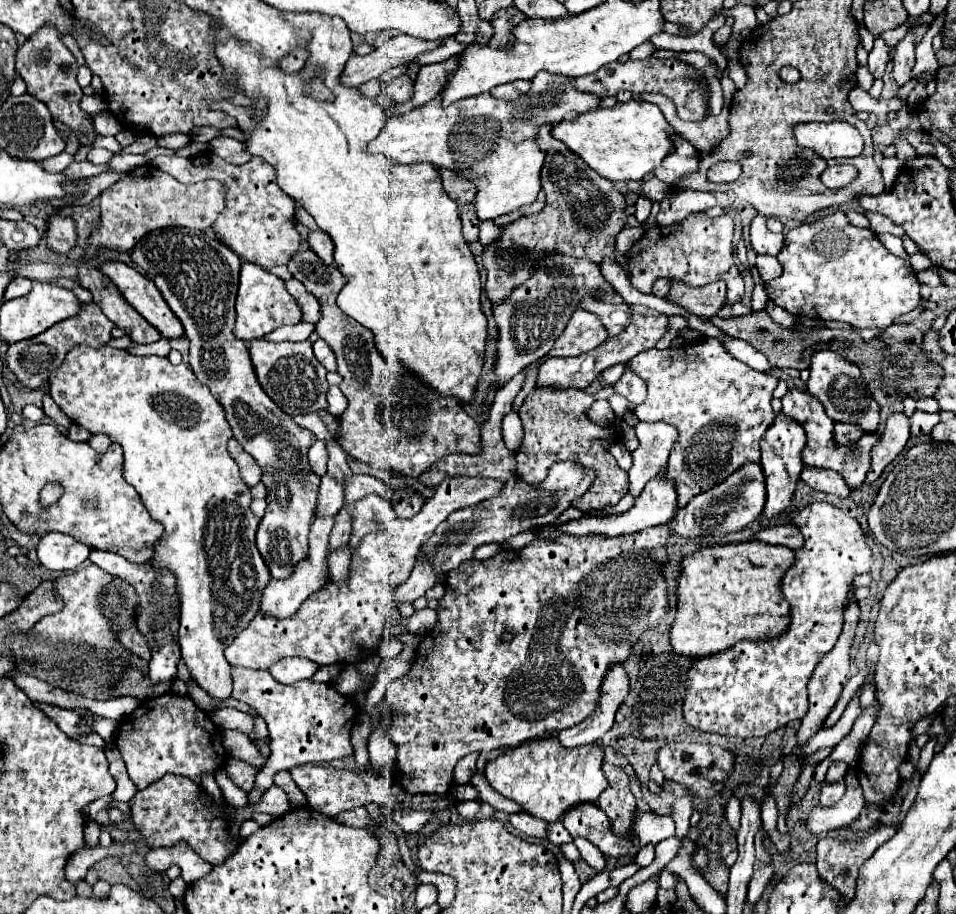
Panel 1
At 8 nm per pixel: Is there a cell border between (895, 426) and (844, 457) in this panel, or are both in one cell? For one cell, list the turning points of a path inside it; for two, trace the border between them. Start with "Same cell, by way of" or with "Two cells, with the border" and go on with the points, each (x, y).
Two cells, with the border (866, 481), (866, 475), (868, 474), (869, 466), (871, 463), (871, 454), (873, 446), (876, 445), (878, 441), (880, 441), (879, 432)

